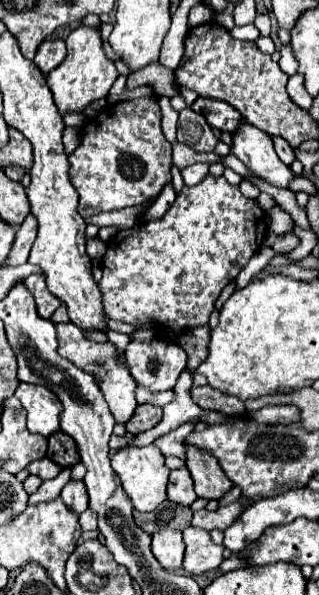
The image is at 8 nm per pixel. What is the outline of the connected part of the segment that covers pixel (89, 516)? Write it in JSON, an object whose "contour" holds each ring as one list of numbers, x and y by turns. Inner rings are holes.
{"contour":[[87,509,87,511,79,517,79,523,81,523,81,529,83,529,83,531,93,531,93,529,97,529,97,513,91,511,91,509]]}

